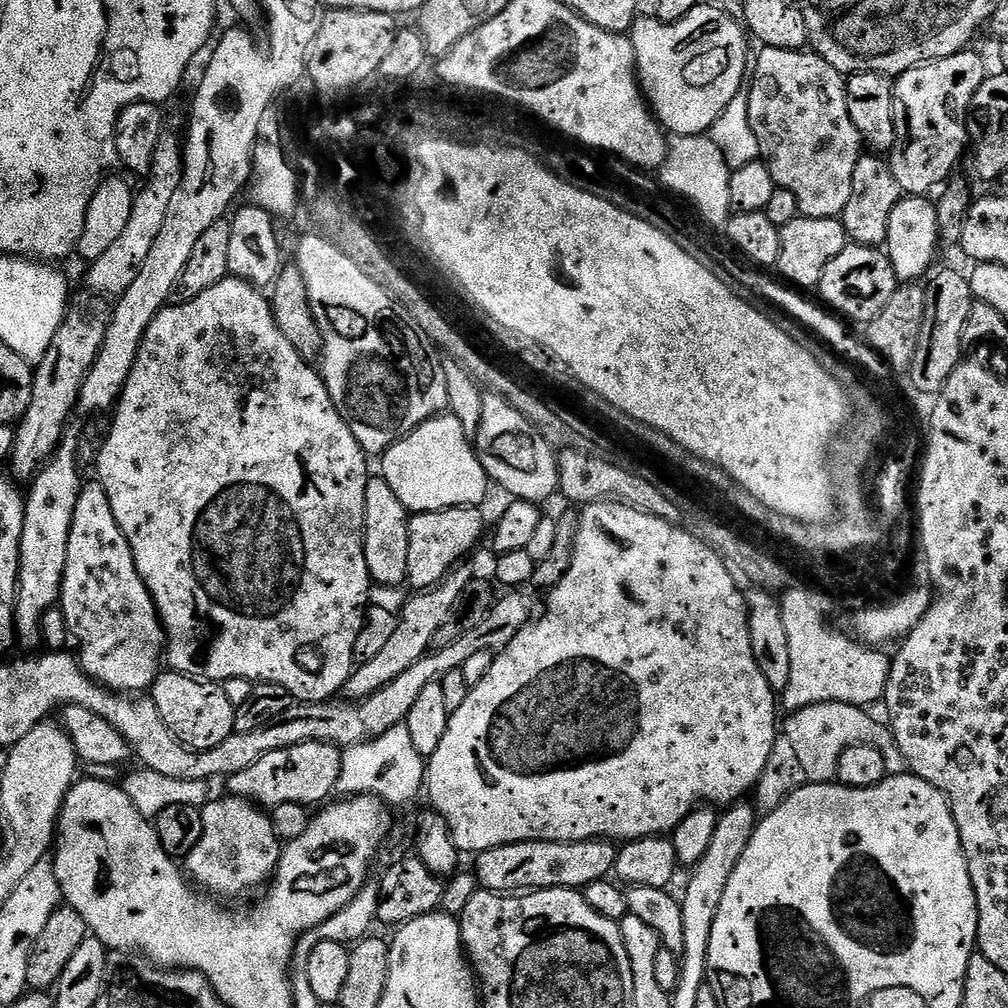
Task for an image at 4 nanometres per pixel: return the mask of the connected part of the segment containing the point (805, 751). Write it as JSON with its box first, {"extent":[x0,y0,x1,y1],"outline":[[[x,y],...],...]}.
{"extent":[782,701,909,783],"outline":[[[826,701],[793,711],[785,724],[783,721],[782,734],[790,740],[791,748],[795,749],[803,773],[806,774],[807,783],[833,783],[836,780],[838,758],[842,758],[842,754],[850,746],[858,744],[874,746],[882,754],[887,775],[909,775],[908,763],[906,758],[902,758],[902,750],[898,750],[898,742],[892,736],[891,727],[887,723],[879,724],[870,712],[867,707],[850,705],[848,702]]]}

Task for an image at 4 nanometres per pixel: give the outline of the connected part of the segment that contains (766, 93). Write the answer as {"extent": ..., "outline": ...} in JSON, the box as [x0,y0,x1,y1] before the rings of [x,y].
{"extent":[746,47,862,220],"outline":[[[761,47],[759,51],[757,56],[755,53],[750,83],[746,88],[750,126],[758,138],[761,157],[768,165],[776,187],[790,190],[790,194],[798,198],[801,216],[831,220],[843,217],[850,198],[850,186],[854,183],[854,166],[858,166],[862,155],[860,132],[850,118],[845,73],[834,70],[834,66],[815,50],[795,52]]]}

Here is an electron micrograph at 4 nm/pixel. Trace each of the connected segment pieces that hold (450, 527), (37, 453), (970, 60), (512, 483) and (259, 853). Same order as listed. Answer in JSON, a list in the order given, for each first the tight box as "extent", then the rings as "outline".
[{"extent":[406,507,484,592],"outline":[[[479,507],[447,508],[437,512],[418,512],[408,521],[410,551],[406,561],[407,587],[416,592],[427,592],[436,587],[449,572],[476,548],[484,532],[484,516]]]},{"extent":[11,311,107,482],"outline":[[[71,311],[61,324],[50,349],[33,369],[34,390],[31,391],[30,406],[16,428],[15,446],[12,448],[11,475],[23,482],[32,477],[47,463],[62,441],[70,412],[77,407],[81,386],[88,376],[105,340],[107,319],[82,312]]]},{"extent":[890,51,986,197],"outline":[[[972,51],[919,64],[895,77],[892,109],[896,146],[891,149],[890,163],[892,177],[905,197],[927,197],[931,188],[939,189],[955,173],[952,171],[963,156],[965,159],[972,99],[986,78],[983,58]]]},{"extent":[474,391,560,505],"outline":[[[489,391],[484,397],[482,418],[474,433],[474,447],[489,481],[509,492],[509,497],[543,505],[544,500],[557,495],[560,466],[553,445],[499,392]]]},{"extent":[186,794,282,898],"outline":[[[231,794],[225,797],[225,800],[209,799],[208,803],[200,809],[202,838],[198,838],[198,846],[194,846],[194,850],[190,850],[186,858],[186,872],[191,883],[212,898],[244,896],[251,888],[263,889],[271,881],[282,851],[282,841],[276,835],[267,811],[261,810],[251,800],[242,800]]]}]

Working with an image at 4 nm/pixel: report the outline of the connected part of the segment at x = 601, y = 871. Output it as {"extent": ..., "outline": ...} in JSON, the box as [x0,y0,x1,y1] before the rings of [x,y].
{"extent":[475,840,618,894],"outline":[[[527,840],[498,846],[475,857],[476,883],[485,892],[524,894],[538,888],[574,888],[582,890],[590,882],[613,875],[618,848],[611,840],[583,840],[563,844],[553,840]]]}

